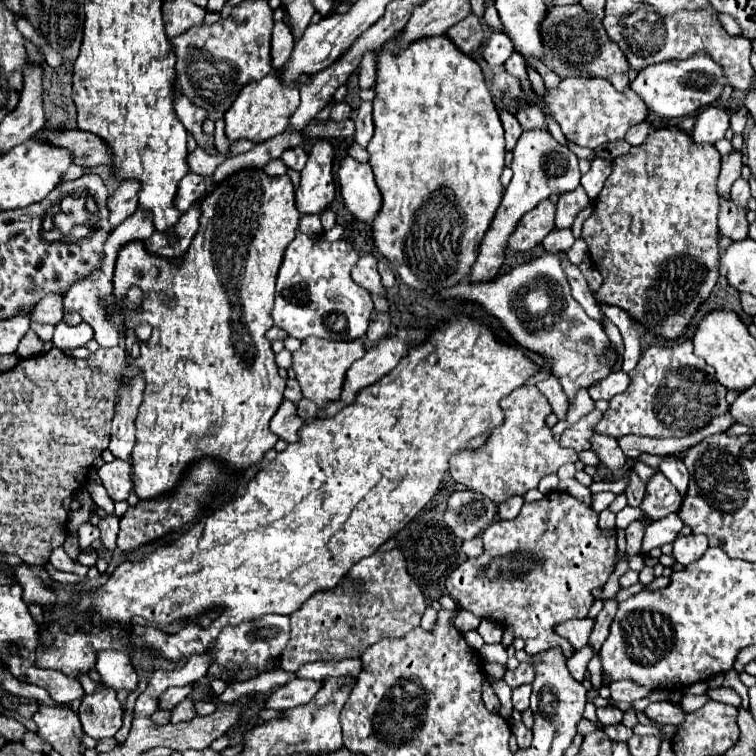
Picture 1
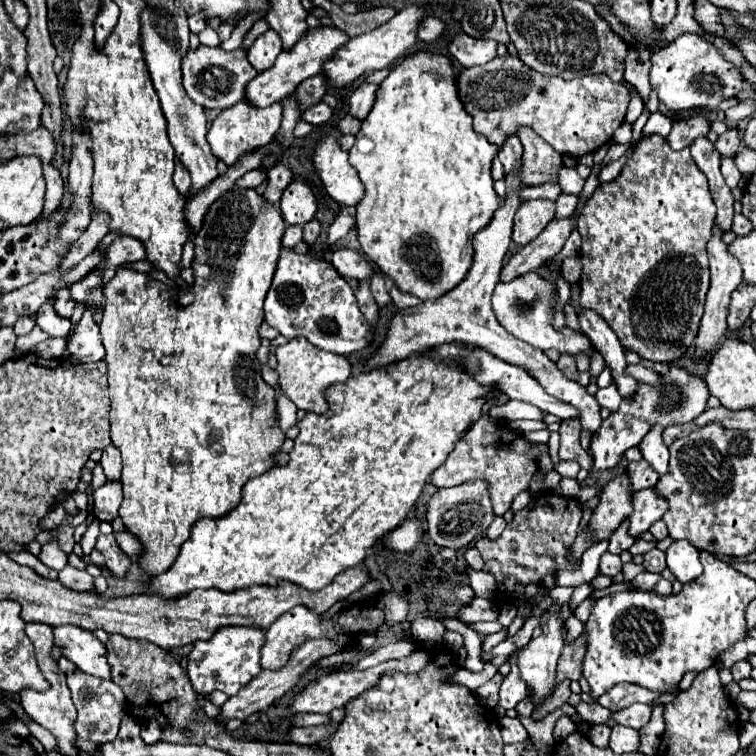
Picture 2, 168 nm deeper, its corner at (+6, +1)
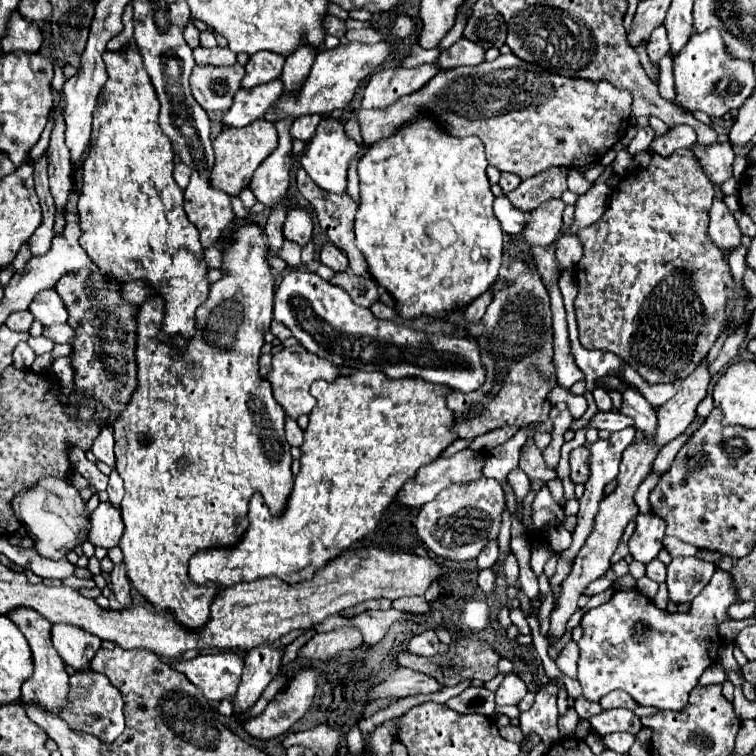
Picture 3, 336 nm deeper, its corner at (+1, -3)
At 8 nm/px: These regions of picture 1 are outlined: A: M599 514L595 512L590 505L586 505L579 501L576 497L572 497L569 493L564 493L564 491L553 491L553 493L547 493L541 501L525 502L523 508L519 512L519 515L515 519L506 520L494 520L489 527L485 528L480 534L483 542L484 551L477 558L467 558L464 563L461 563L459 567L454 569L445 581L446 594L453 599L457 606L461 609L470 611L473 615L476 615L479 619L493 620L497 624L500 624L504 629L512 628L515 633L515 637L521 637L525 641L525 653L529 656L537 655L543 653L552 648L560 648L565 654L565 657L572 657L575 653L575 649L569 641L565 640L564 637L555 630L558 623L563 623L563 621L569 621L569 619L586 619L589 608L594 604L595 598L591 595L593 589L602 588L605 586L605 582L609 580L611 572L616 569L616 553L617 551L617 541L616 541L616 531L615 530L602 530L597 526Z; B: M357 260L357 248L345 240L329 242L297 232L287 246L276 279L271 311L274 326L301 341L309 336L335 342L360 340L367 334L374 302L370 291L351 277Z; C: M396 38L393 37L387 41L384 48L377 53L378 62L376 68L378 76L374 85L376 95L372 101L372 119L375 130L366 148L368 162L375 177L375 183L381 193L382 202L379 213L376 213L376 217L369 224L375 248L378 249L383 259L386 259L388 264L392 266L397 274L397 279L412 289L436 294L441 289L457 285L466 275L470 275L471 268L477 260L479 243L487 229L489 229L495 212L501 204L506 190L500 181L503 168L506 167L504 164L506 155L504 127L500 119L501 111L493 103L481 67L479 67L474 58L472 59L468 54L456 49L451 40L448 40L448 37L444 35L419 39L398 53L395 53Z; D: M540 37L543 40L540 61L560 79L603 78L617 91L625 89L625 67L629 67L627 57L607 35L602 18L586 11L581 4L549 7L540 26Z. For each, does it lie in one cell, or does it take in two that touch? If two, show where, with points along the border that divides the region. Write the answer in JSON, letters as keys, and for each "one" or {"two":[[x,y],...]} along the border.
{"A":"one","B":"one","C":"one","D":"one"}

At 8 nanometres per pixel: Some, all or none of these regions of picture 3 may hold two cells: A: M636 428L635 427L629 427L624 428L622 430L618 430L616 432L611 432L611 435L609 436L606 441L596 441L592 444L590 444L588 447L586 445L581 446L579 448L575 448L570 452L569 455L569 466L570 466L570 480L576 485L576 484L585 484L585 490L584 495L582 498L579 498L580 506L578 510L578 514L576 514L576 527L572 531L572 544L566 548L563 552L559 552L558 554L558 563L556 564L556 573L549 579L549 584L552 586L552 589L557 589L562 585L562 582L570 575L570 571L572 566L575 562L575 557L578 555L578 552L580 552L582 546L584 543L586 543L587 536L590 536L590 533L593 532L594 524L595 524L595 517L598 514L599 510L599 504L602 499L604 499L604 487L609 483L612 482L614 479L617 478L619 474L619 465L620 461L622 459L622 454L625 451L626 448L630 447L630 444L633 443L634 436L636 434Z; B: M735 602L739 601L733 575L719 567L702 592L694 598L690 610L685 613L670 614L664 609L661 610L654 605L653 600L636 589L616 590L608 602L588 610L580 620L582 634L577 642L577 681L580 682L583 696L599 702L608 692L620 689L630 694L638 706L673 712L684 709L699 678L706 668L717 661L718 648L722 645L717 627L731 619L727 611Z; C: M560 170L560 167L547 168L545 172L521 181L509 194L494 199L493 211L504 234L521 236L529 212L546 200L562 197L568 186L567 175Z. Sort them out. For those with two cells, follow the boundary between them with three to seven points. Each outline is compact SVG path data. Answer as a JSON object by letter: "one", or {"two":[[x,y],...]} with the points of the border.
{"A":{"two":[[588,447],[589,475],[585,483]]},"B":"one","C":{"two":[[507,195],[507,199],[527,215]]}}

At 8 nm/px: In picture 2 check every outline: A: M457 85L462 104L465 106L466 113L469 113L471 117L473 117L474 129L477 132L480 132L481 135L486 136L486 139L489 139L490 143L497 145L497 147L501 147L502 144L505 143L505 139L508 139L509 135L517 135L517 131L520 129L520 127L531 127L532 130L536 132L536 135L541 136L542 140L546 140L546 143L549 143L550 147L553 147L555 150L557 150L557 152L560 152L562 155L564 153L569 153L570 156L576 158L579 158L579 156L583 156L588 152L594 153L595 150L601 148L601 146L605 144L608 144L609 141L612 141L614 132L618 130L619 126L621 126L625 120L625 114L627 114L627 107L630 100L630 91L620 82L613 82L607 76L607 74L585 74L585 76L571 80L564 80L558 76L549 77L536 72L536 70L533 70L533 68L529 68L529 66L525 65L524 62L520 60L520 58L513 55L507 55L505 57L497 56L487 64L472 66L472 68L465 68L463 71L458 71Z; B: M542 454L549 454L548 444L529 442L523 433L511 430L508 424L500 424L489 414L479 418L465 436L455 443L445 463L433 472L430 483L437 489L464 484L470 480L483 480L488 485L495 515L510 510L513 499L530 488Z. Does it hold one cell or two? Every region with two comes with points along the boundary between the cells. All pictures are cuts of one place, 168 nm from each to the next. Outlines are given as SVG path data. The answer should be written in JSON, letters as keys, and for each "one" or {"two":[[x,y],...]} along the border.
{"A":"one","B":"one"}

